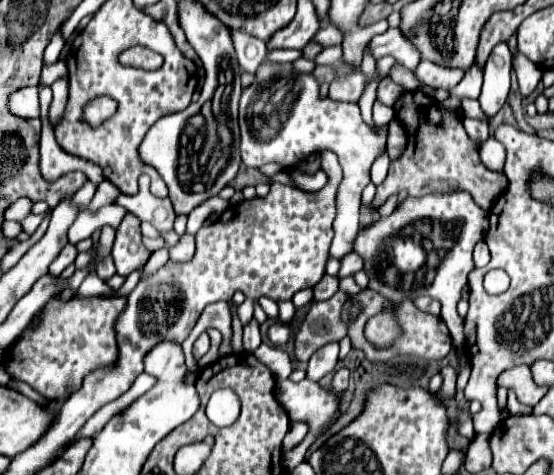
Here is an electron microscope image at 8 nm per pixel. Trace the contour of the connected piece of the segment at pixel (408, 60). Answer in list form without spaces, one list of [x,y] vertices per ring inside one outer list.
[[[388,28],[384,34],[374,36],[370,50],[374,58],[382,58],[386,54],[394,56],[396,62],[400,62],[408,70],[416,70],[420,62],[420,52],[416,50],[416,46],[412,46],[412,42],[408,42],[408,38],[404,38],[400,28]]]

